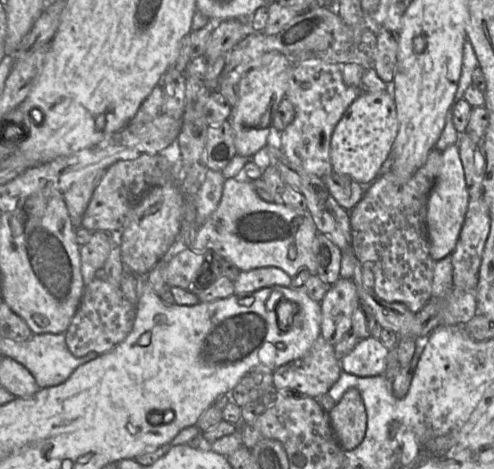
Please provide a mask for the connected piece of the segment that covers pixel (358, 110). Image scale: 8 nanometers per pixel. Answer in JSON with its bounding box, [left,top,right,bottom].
[330,90,399,186]

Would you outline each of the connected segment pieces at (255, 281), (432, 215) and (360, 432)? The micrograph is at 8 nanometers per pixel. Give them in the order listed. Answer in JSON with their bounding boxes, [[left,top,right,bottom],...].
[[234,267,292,295],[426,144,469,262],[329,388,367,451]]

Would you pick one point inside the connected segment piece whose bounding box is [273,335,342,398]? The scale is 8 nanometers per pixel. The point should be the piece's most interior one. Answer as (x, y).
(313, 374)

